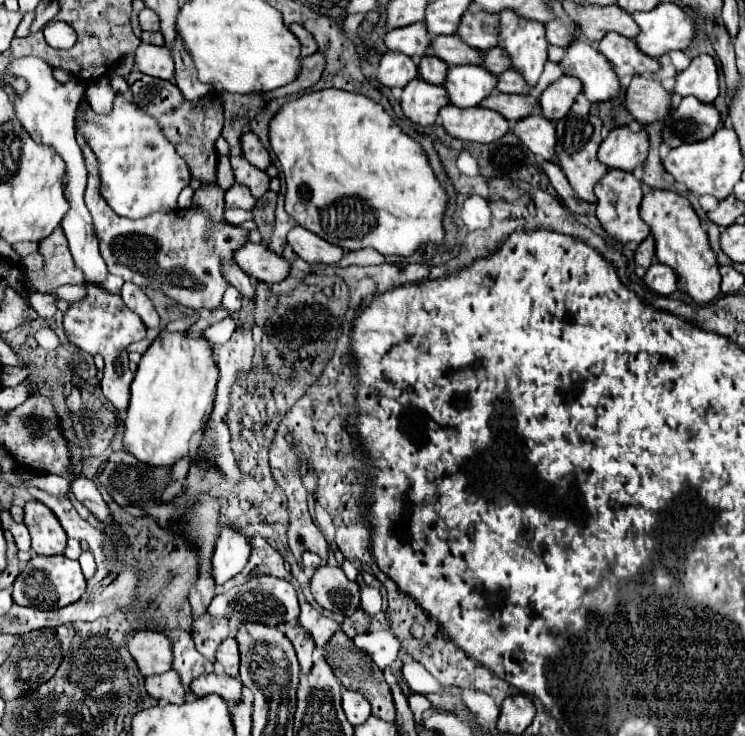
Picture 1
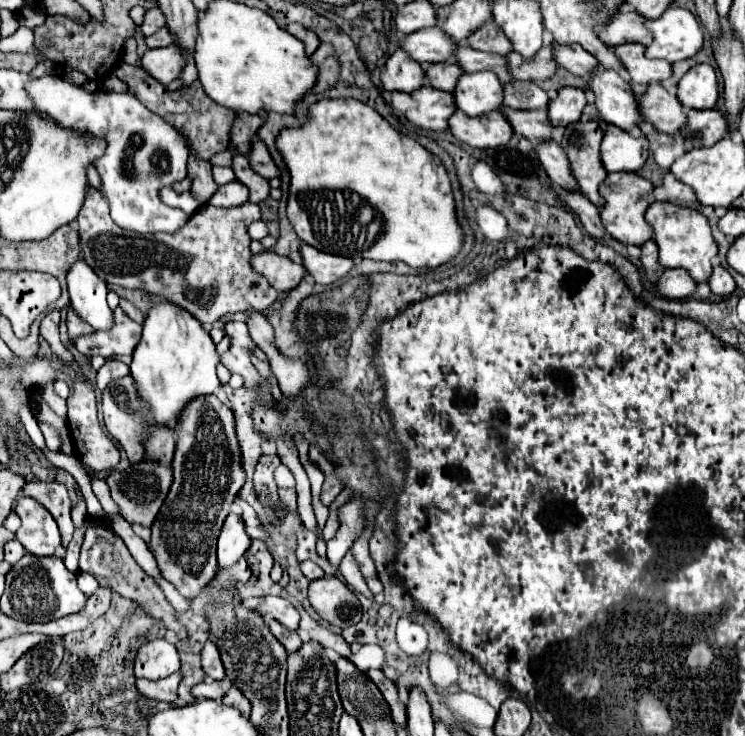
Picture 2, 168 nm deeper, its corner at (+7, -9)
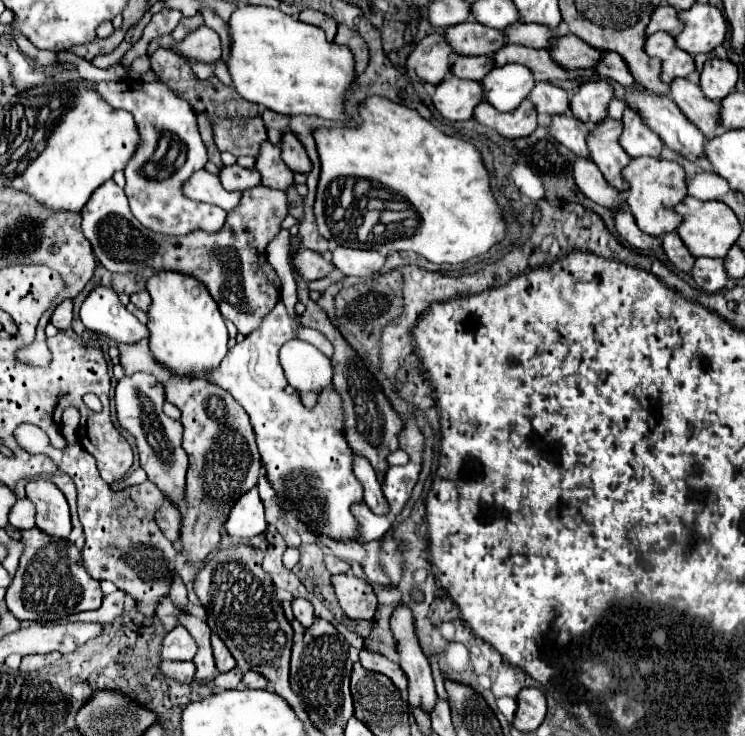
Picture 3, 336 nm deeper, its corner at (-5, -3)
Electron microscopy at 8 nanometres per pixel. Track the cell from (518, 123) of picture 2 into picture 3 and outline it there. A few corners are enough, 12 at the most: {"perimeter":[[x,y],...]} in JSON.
{"perimeter":[[572,115],[552,117],[550,135],[574,155],[590,159],[590,125]]}

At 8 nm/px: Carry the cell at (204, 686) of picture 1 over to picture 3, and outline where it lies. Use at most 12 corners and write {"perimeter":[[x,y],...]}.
{"perimeter":[[242,671],[220,673],[214,685],[220,689],[236,689],[242,683]]}

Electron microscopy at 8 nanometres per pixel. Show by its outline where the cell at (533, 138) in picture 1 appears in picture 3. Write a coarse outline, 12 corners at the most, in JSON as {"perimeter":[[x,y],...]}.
{"perimeter":[[578,157],[578,189],[606,209],[620,203],[622,191],[606,183],[600,169]]}

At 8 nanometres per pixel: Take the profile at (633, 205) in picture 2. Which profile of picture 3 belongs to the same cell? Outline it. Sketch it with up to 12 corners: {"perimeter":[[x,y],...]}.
{"perimeter":[[632,159],[624,169],[628,205],[654,237],[680,225],[686,193],[676,161]]}

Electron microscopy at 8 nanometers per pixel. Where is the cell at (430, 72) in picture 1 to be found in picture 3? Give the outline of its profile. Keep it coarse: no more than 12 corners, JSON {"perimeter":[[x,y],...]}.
{"perimeter":[[458,55],[452,73],[480,81],[494,67],[492,57]]}

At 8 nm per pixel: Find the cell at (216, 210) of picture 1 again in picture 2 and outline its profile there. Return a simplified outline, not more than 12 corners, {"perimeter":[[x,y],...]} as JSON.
{"perimeter":[[188,161],[192,195],[208,203],[216,193],[210,161]]}

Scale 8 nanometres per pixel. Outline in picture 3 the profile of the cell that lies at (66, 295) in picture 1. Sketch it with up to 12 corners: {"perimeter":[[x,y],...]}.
{"perimeter":[[148,341],[124,375],[156,375],[182,411],[190,467],[180,541],[204,559],[258,481],[248,413],[206,379],[172,379]]}

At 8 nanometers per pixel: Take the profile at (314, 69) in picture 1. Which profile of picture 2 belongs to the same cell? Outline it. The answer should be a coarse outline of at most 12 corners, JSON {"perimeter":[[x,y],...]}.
{"perimeter":[[320,43],[310,61],[318,69],[312,93],[338,79],[338,61],[330,45]]}

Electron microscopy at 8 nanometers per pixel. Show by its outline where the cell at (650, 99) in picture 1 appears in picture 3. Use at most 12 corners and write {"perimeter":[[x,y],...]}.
{"perimeter":[[676,79],[670,97],[692,123],[714,139],[720,103],[702,95],[698,83]]}

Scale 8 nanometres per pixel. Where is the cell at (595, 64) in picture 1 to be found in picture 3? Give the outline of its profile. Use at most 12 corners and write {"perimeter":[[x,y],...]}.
{"perimeter":[[636,87],[628,105],[664,145],[704,159],[704,133],[668,95]]}

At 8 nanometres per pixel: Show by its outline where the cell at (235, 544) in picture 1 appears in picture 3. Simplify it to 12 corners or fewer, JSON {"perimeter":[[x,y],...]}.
{"perimeter":[[256,487],[232,507],[224,527],[248,541],[266,529]]}

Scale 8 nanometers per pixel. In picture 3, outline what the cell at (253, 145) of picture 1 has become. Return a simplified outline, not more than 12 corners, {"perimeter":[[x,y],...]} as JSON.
{"perimeter":[[292,131],[282,137],[282,159],[294,173],[312,169]]}

